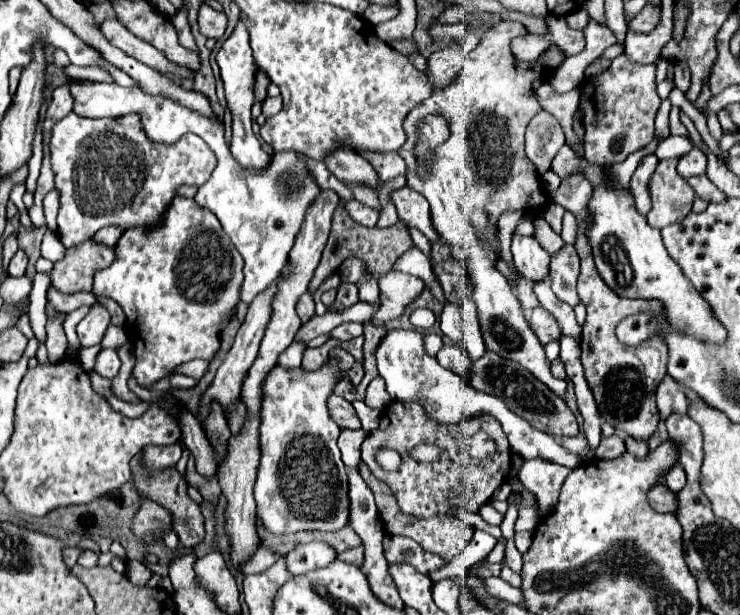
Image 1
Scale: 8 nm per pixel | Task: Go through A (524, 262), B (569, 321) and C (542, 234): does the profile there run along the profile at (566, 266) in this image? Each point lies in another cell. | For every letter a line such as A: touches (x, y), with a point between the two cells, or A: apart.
A: touches (548, 267)
B: touches (557, 296)
C: touches (558, 251)

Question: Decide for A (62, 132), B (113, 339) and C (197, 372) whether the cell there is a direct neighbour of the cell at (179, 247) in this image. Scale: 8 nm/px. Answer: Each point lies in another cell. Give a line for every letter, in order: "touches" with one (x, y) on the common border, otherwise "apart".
A: touches (152, 226)
B: touches (127, 334)
C: touches (191, 360)

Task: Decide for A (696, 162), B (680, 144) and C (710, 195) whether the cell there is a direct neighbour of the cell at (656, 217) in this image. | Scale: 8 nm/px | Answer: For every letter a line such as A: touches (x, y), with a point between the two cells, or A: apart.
A: touches (677, 171)
B: touches (667, 158)
C: touches (691, 187)

